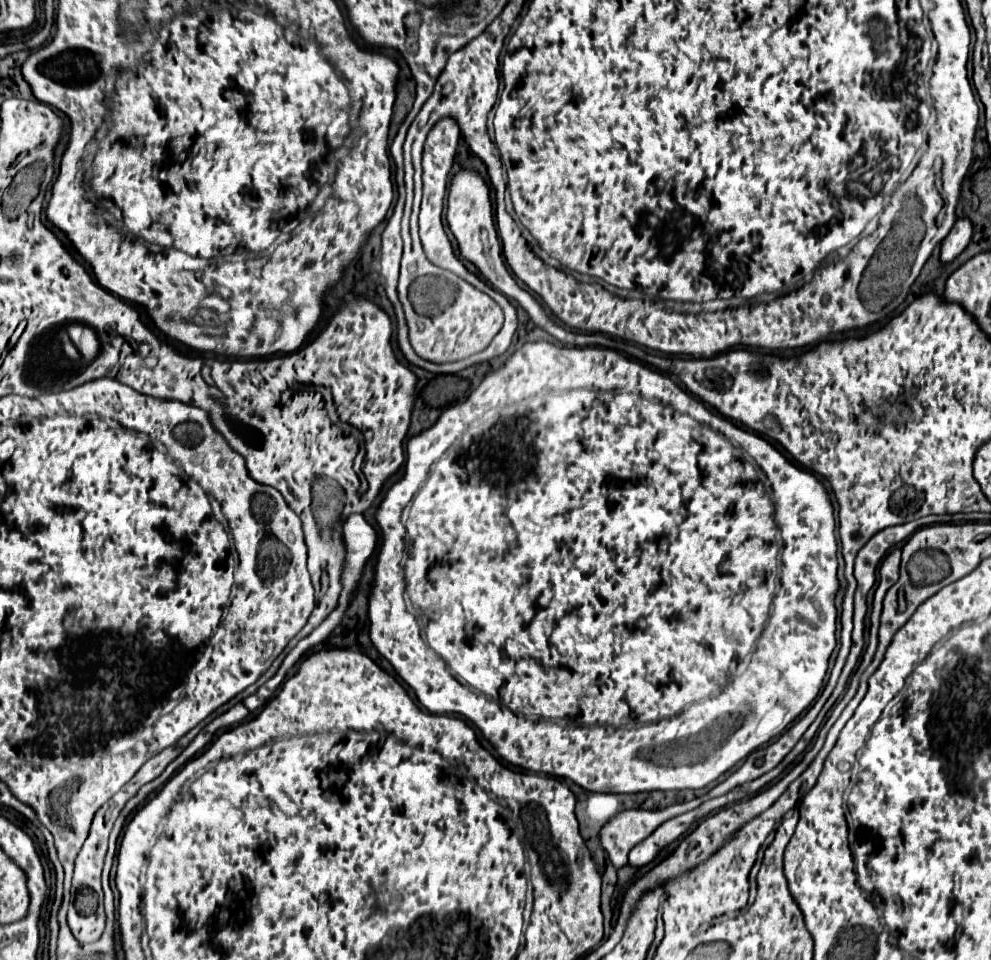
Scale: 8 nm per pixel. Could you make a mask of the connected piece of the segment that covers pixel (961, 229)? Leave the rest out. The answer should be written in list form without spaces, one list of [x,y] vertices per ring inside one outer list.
[[[958,218],[948,236],[942,240],[942,262],[952,262],[970,242],[972,238],[972,222],[968,218]]]

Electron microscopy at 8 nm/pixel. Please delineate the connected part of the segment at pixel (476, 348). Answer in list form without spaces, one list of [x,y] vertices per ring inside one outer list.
[[[412,218],[410,226],[404,226],[402,230],[408,230],[410,246],[404,248],[402,254],[398,298],[406,312],[412,348],[424,360],[438,364],[456,362],[482,352],[502,328],[504,314],[500,306],[464,278],[432,264],[422,250],[418,228],[412,228]]]

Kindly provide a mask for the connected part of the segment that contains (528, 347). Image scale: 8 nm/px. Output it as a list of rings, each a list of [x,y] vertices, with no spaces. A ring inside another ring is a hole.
[[[526,342],[526,344],[524,344],[524,346],[522,346],[522,348],[518,348],[518,350],[516,350],[516,352],[514,352],[514,354],[512,354],[512,358],[510,358],[510,360],[508,360],[508,362],[506,362],[506,364],[504,364],[504,366],[502,366],[502,368],[500,368],[500,370],[494,370],[494,372],[490,372],[490,374],[488,374],[488,376],[486,376],[486,378],[484,378],[484,380],[482,380],[482,382],[480,382],[480,386],[478,386],[478,388],[474,388],[474,390],[472,390],[472,392],[470,392],[470,396],[468,396],[468,398],[466,398],[466,400],[464,400],[464,402],[458,402],[458,404],[454,404],[454,406],[450,406],[450,408],[446,408],[446,410],[444,410],[444,412],[442,412],[442,416],[440,416],[440,418],[438,418],[438,422],[436,422],[436,424],[434,424],[434,426],[432,426],[432,428],[428,428],[428,430],[424,430],[424,432],[422,432],[422,434],[418,434],[418,436],[414,436],[414,438],[410,438],[410,440],[408,440],[408,458],[406,458],[406,474],[404,474],[404,478],[402,478],[402,480],[400,480],[400,482],[396,482],[396,484],[394,484],[394,486],[392,486],[392,488],[390,488],[390,490],[388,490],[388,494],[386,494],[386,498],[384,498],[384,502],[382,502],[382,504],[380,504],[380,508],[378,508],[378,514],[376,514],[376,520],[378,520],[378,524],[380,524],[380,528],[382,528],[382,548],[380,548],[380,554],[378,554],[378,562],[376,562],[376,578],[374,578],[374,588],[372,588],[372,592],[370,592],[370,606],[368,606],[368,618],[370,618],[370,638],[372,638],[372,644],[374,644],[374,646],[376,646],[376,650],[378,650],[378,652],[380,652],[380,654],[382,654],[382,656],[384,656],[384,658],[386,658],[386,660],[388,660],[388,662],[390,662],[390,664],[392,664],[392,666],[394,666],[394,670],[396,670],[396,672],[398,672],[398,674],[400,674],[400,678],[402,678],[402,680],[404,680],[404,682],[406,682],[406,684],[408,684],[408,686],[410,686],[410,688],[412,688],[412,690],[414,690],[414,692],[416,692],[416,698],[418,698],[418,700],[420,700],[420,704],[422,704],[422,706],[424,706],[424,708],[428,708],[428,710],[430,710],[430,712],[432,712],[432,714],[460,714],[460,716],[464,716],[464,718],[466,718],[466,720],[470,720],[470,722],[472,722],[472,724],[474,724],[474,726],[476,726],[476,728],[478,728],[478,730],[480,730],[480,732],[482,732],[482,734],[484,734],[484,738],[486,738],[486,740],[488,740],[488,742],[490,742],[490,744],[492,744],[492,746],[494,746],[494,748],[496,748],[496,752],[498,752],[498,754],[500,754],[500,758],[502,758],[502,760],[506,760],[506,762],[508,762],[508,764],[512,764],[512,766],[520,766],[520,768],[524,768],[524,770],[530,770],[530,772],[538,772],[538,774],[550,774],[550,776],[560,776],[560,778],[568,778],[568,780],[572,780],[572,782],[576,782],[576,784],[578,784],[578,786],[582,786],[582,788],[584,788],[584,790],[588,790],[588,792],[612,792],[612,794],[624,794],[624,792],[626,792],[626,794],[636,794],[636,792],[652,792],[652,790],[674,790],[674,792],[678,792],[678,790],[688,790],[688,788],[694,788],[694,790],[698,790],[698,788],[704,788],[704,786],[708,786],[708,784],[710,784],[710,782],[712,782],[712,780],[716,780],[716,778],[718,778],[718,776],[720,776],[720,774],[724,774],[724,772],[728,772],[728,770],[730,770],[730,768],[734,768],[734,766],[736,766],[736,764],[738,764],[738,762],[740,762],[740,760],[744,760],[744,758],[746,758],[746,756],[748,756],[748,754],[752,754],[752,752],[754,752],[754,750],[758,750],[758,748],[760,748],[760,746],[764,746],[764,744],[768,744],[768,742],[770,742],[770,740],[772,740],[772,738],[776,738],[776,736],[780,736],[780,734],[782,734],[782,732],[784,732],[784,730],[786,730],[786,728],[788,728],[788,726],[790,726],[790,724],[792,724],[792,722],[794,722],[794,720],[796,720],[796,718],[798,718],[798,716],[800,716],[800,714],[802,714],[802,712],[804,712],[804,710],[806,710],[806,708],[808,708],[808,706],[810,706],[810,704],[812,704],[812,702],[814,702],[814,698],[816,698],[816,696],[818,696],[818,692],[820,692],[820,686],[822,686],[822,680],[824,680],[824,676],[826,676],[826,670],[828,670],[828,658],[830,658],[830,654],[832,654],[832,650],[834,650],[834,646],[836,646],[836,638],[834,638],[834,632],[836,632],[836,594],[838,594],[838,590],[840,590],[840,582],[838,582],[838,576],[836,576],[836,570],[838,570],[838,560],[836,560],[836,550],[838,550],[838,546],[836,546],[836,532],[835,532],[835,530],[836,530],[836,520],[835,520],[835,517],[834,517],[834,512],[832,512],[832,504],[830,504],[830,498],[828,498],[828,492],[826,492],[826,490],[824,490],[824,486],[822,486],[822,484],[820,484],[820,480],[818,480],[818,478],[816,478],[816,476],[814,476],[814,474],[810,474],[810,472],[806,472],[806,470],[802,470],[802,468],[798,468],[798,466],[794,466],[794,464],[792,464],[792,462],[788,462],[788,460],[786,460],[786,458],[784,458],[784,456],[782,456],[782,454],[780,454],[780,452],[778,452],[778,450],[776,450],[776,448],[774,448],[774,446],[772,446],[772,444],[770,444],[770,442],[768,442],[768,440],[764,440],[764,438],[760,438],[760,436],[758,436],[758,434],[754,434],[754,432],[748,432],[748,430],[742,430],[742,428],[738,428],[738,426],[734,426],[734,424],[732,424],[732,422],[730,422],[730,420],[726,420],[726,418],[722,418],[722,416],[718,416],[718,414],[714,414],[714,412],[710,412],[710,410],[708,410],[708,408],[706,408],[706,406],[704,406],[704,404],[702,404],[702,402],[700,402],[700,400],[698,400],[698,398],[696,398],[696,396],[692,396],[692,394],[690,394],[690,392],[686,392],[686,390],[684,390],[684,388],[680,388],[680,386],[678,386],[678,384],[676,384],[676,382],[674,382],[674,380],[672,380],[672,378],[668,378],[668,376],[664,376],[664,374],[662,374],[662,372],[658,372],[658,370],[652,370],[652,368],[648,368],[648,366],[644,366],[644,364],[640,364],[640,362],[636,362],[636,360],[632,360],[632,358],[626,358],[626,356],[622,356],[622,354],[618,354],[618,352],[614,352],[614,350],[606,350],[606,348],[594,348],[594,347],[600,347],[600,346],[587,346],[587,347],[583,347],[583,348],[580,348],[580,347],[569,347],[569,346],[564,346],[564,348],[556,348],[556,346],[552,346],[552,344],[548,344],[548,342]],[[758,468],[762,468],[762,472],[764,472],[764,474],[766,474],[766,476],[768,476],[768,480],[770,480],[770,485],[769,485],[769,486],[768,486],[768,487],[767,487],[767,486],[764,486],[764,482],[762,482],[762,480],[758,480],[758,476],[760,476],[760,474],[758,474]],[[772,494],[774,494],[774,500],[776,500],[776,526],[778,526],[778,528],[780,528],[780,535],[781,535],[781,540],[780,540],[780,544],[776,544],[776,532],[778,532],[778,528],[776,528],[776,526],[774,526],[774,520],[772,520],[772,512],[774,512],[774,506],[772,506],[772,501],[773,501],[773,498],[772,498]],[[490,532],[492,532],[492,536],[494,536],[494,540],[490,540],[490,538],[488,538],[488,534],[490,534]],[[778,548],[780,548],[780,552],[779,552],[779,553],[781,553],[781,560],[780,560],[780,563],[779,563],[779,564],[778,564],[778,565],[779,565],[779,567],[778,567],[778,566],[776,566],[776,554],[778,554]],[[752,650],[754,650],[754,654],[752,654],[752,660],[750,660],[750,664],[748,664],[748,668],[746,668],[746,670],[744,670],[744,672],[742,672],[742,674],[740,674],[740,676],[736,676],[736,678],[732,678],[732,676],[734,676],[734,674],[736,674],[736,672],[734,672],[734,670],[738,670],[738,664],[740,664],[740,660],[742,660],[742,658],[744,658],[744,656],[746,656],[746,654],[750,654],[750,652],[752,652]]]

